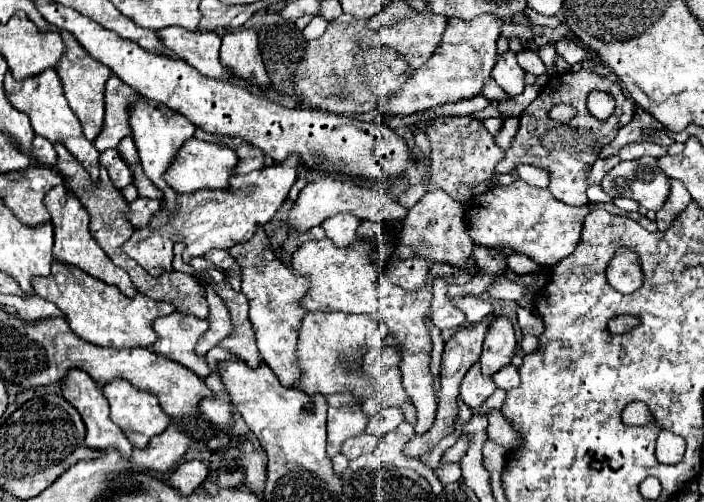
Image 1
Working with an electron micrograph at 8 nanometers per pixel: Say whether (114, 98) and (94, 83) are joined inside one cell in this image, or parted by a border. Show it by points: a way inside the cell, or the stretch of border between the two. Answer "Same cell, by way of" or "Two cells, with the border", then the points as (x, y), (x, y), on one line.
Two cells, with the border (93, 142), (101, 133), (101, 130), (103, 130), (106, 106), (105, 86), (107, 80), (109, 80), (112, 73)

